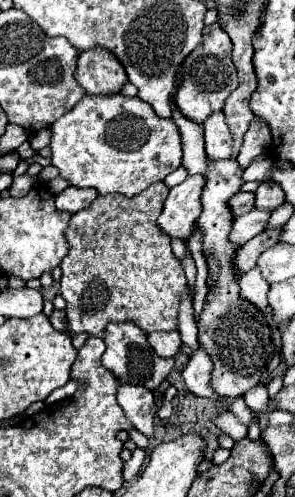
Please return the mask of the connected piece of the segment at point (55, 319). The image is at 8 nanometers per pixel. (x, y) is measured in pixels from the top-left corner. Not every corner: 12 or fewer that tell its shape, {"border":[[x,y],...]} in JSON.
{"border":[[54,310],[50,322],[58,332],[70,334],[66,328],[66,312]]}

